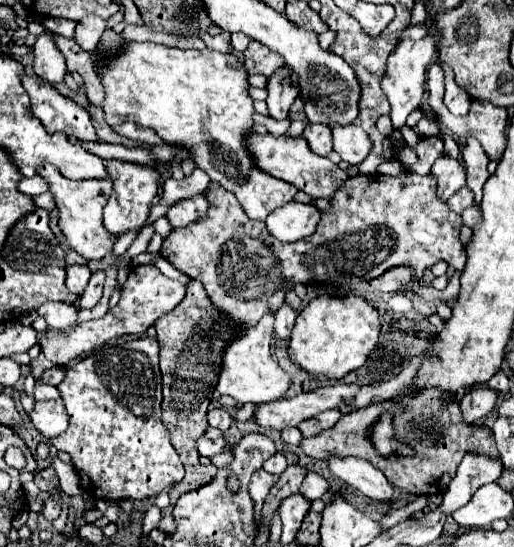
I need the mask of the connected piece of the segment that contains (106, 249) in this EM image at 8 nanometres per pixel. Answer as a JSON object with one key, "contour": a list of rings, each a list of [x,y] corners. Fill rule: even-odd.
{"contour":[[[48,165],[38,171],[48,183],[50,183],[50,193],[56,197],[58,205],[58,215],[60,215],[60,229],[66,235],[70,247],[78,251],[84,259],[104,259],[112,255],[112,247],[116,245],[118,237],[112,235],[104,223],[102,223],[102,209],[108,203],[108,197],[112,193],[112,181],[110,179],[82,179],[82,181],[72,181],[60,175],[56,167]]]}

